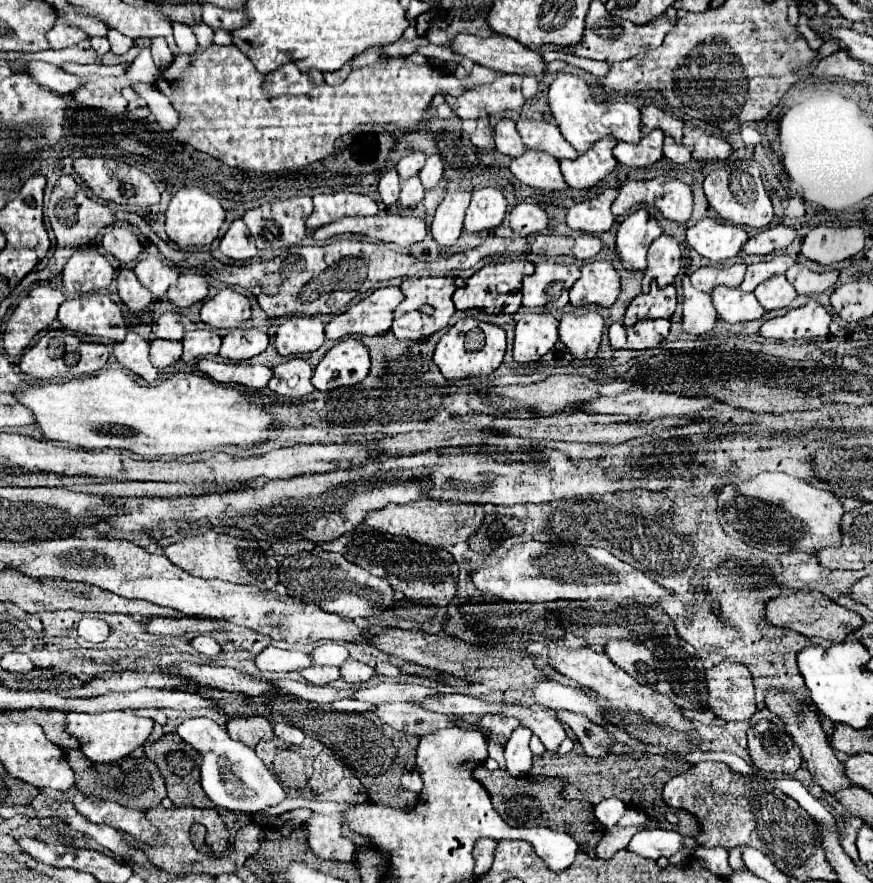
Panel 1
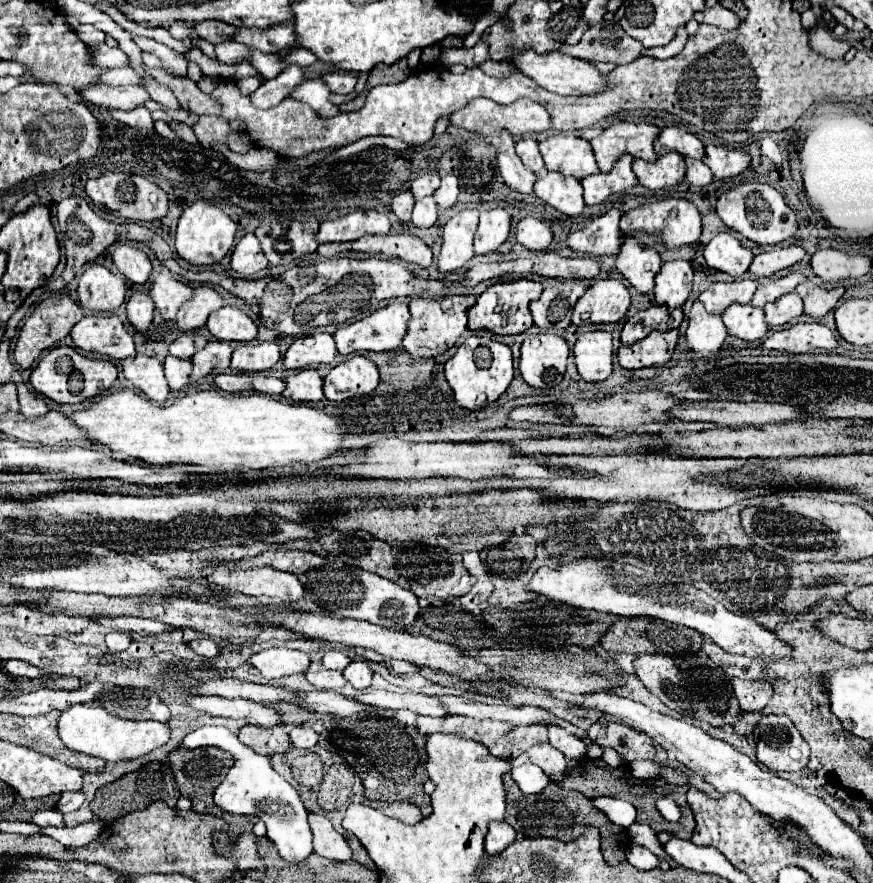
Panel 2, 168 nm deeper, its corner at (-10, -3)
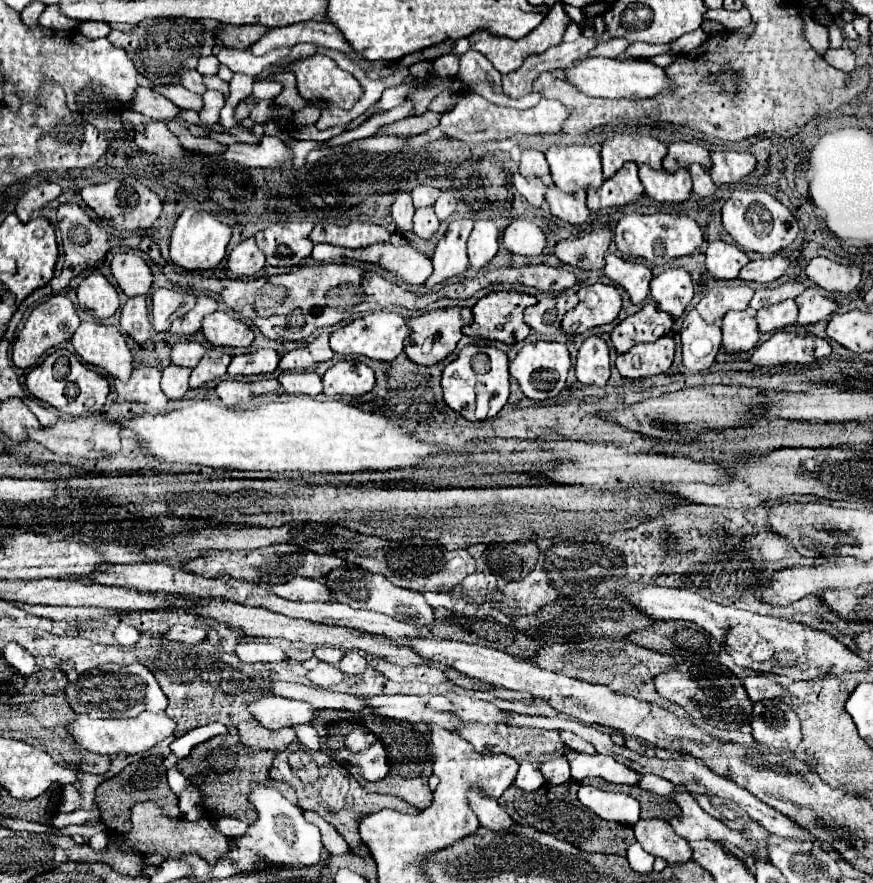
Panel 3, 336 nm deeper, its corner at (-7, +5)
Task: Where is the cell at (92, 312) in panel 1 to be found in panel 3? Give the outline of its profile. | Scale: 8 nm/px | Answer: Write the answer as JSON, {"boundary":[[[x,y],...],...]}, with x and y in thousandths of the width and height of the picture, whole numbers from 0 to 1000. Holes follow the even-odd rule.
{"boundary":[[[108,362],[94,365],[82,381],[85,399],[105,414],[119,419],[126,428],[144,433],[151,421],[151,401],[144,383],[133,369],[121,369]]]}

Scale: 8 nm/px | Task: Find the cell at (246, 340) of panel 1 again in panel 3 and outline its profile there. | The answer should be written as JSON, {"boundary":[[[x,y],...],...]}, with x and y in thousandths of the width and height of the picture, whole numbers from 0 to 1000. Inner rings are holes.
{"boundary":[[[296,396],[289,401],[268,403],[266,412],[261,414],[263,426],[296,426],[296,424],[312,424],[318,417],[321,403],[314,396]]]}

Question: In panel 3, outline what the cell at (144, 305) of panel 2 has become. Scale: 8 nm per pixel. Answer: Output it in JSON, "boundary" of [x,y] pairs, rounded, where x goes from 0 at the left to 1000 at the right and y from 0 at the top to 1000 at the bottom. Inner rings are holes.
{"boundary":[[[147,337],[137,356],[137,369],[158,390],[165,390],[172,383],[172,362],[165,337]]]}

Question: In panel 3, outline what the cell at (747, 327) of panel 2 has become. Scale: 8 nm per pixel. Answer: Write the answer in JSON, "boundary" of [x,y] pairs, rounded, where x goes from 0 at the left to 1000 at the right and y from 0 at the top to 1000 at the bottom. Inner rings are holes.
{"boundary":[[[857,351],[850,353],[834,353],[827,360],[827,392],[834,401],[857,399],[868,392],[871,376],[864,362],[864,356]]]}

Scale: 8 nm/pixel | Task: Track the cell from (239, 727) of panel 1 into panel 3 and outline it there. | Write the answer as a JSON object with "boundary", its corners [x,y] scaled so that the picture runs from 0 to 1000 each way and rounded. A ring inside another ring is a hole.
{"boundary":[[[279,815],[273,822],[273,834],[279,845],[286,849],[312,849],[312,852],[323,852],[328,849],[334,840],[339,840],[339,831],[334,824],[323,824],[323,827],[307,827],[296,815]]]}

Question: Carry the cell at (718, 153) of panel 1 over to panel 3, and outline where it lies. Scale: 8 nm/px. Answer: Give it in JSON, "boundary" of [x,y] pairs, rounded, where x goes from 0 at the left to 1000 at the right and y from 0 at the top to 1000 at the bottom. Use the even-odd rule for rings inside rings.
{"boundary":[[[818,172],[816,190],[809,193],[818,208],[843,208],[866,193],[866,179],[857,172]]]}

